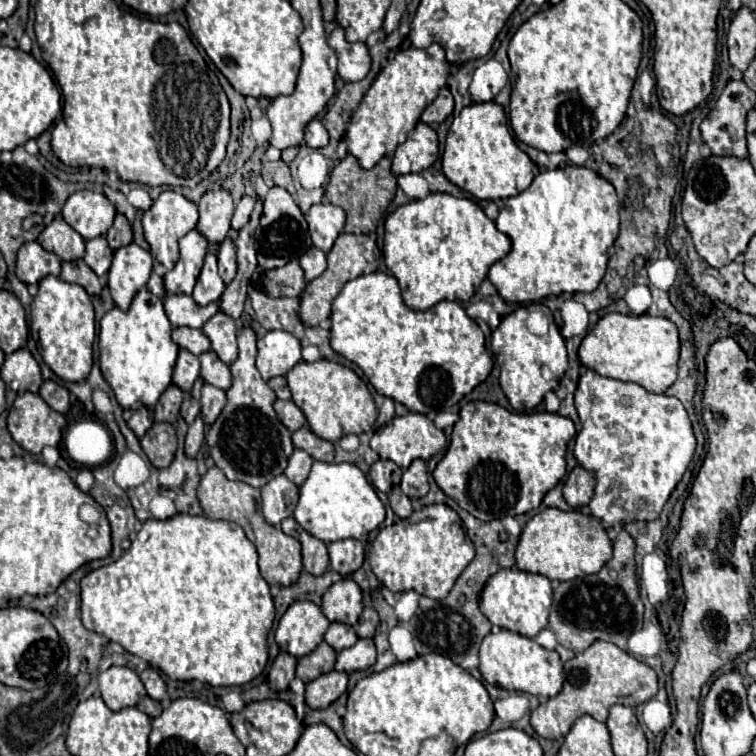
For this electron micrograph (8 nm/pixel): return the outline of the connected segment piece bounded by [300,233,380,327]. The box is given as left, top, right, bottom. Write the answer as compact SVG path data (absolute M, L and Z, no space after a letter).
M340 233L338 239L334 241L334 247L332 251L328 253L328 267L326 271L312 279L302 297L300 297L300 319L314 327L318 325L320 321L328 319L330 317L330 305L334 301L334 297L340 293L340 289L350 281L350 279L356 279L358 275L364 275L364 273L372 273L378 269L378 257L380 257L380 249L376 245L374 239L370 239L368 235L348 235L348 233Z

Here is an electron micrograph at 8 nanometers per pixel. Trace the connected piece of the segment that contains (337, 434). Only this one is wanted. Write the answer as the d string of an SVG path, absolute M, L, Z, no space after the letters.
M320 359L314 363L300 361L294 365L288 375L288 387L292 391L292 401L302 409L306 415L308 427L326 441L338 441L348 433L360 435L372 429L378 417L378 409L374 405L374 399L366 387L366 383L348 367Z

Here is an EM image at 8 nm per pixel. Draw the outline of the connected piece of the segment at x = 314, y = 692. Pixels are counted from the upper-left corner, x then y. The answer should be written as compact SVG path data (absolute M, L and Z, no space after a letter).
M340 671L324 673L306 683L306 703L312 709L324 709L332 701L336 701L342 693L346 693L348 675Z

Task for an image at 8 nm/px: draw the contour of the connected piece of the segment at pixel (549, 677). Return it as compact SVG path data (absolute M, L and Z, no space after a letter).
M508 629L490 631L480 647L480 673L492 683L508 691L524 691L536 697L554 697L562 689L562 661L556 651L540 647L534 639Z

